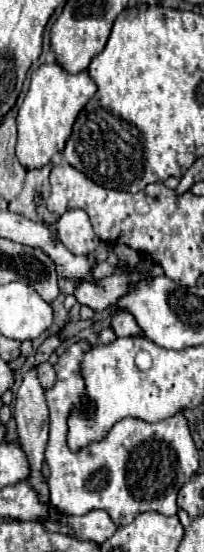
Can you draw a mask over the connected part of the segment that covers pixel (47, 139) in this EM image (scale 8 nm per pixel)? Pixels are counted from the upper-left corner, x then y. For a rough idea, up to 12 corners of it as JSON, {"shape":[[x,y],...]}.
{"shape":[[56,60],[32,72],[16,156],[48,164],[94,96],[86,70]]}

